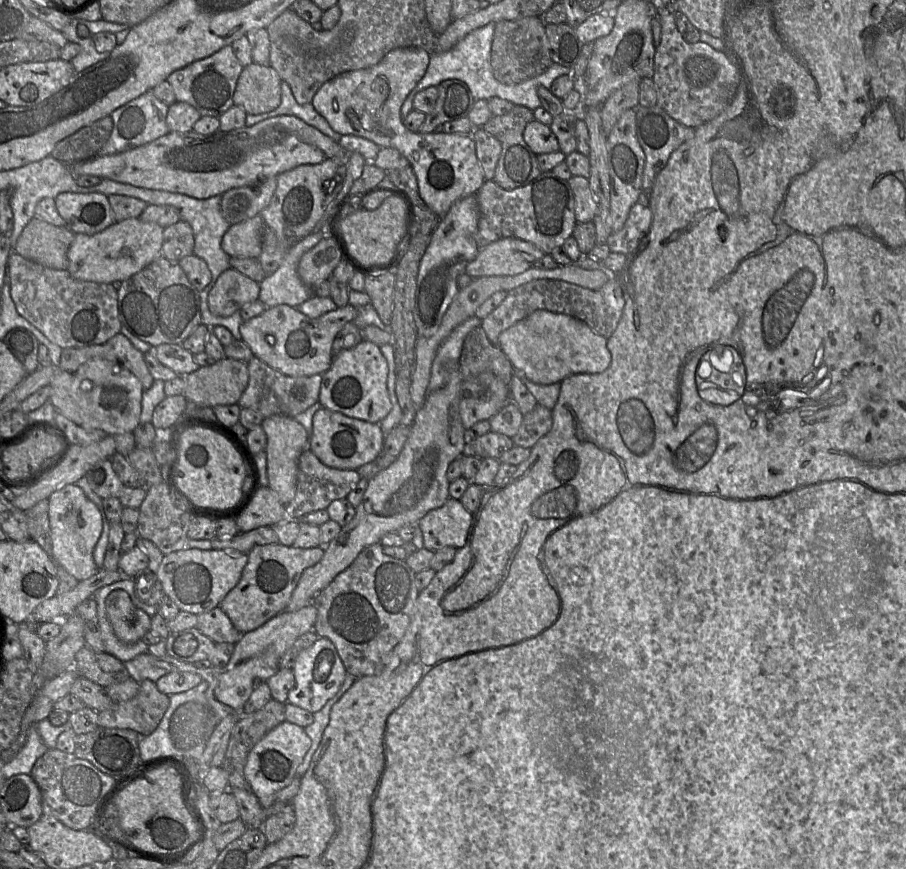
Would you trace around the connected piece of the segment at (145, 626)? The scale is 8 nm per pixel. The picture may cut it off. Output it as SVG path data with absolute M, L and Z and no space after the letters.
M111 591L105 607L113 632L122 642L135 643L151 630L151 617L132 603L126 591Z

